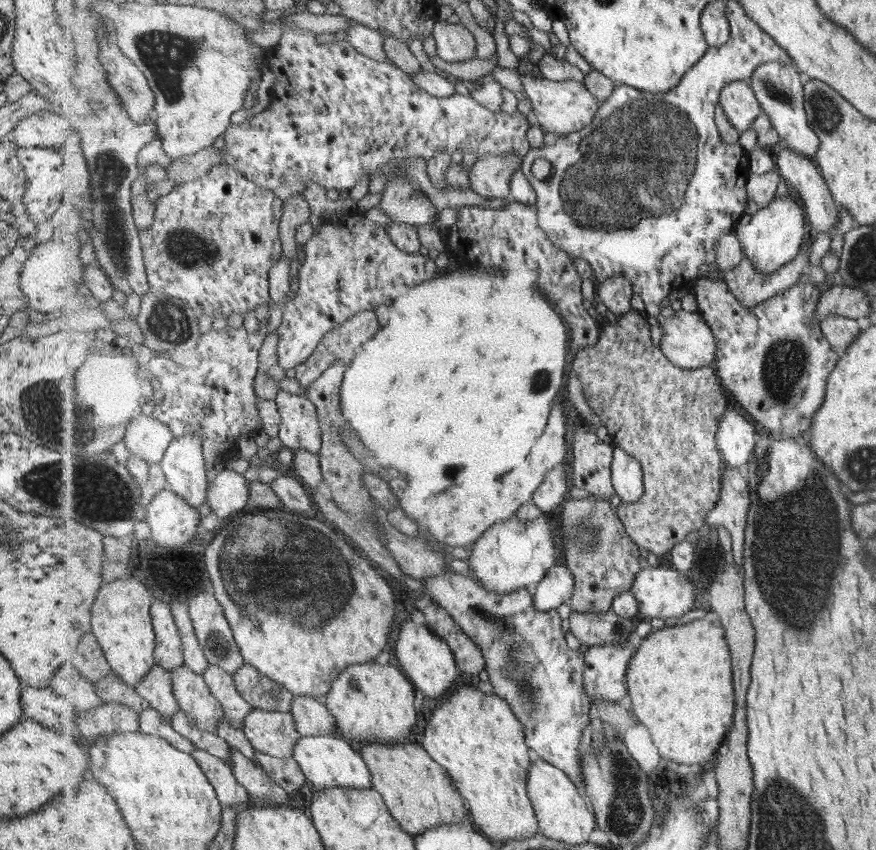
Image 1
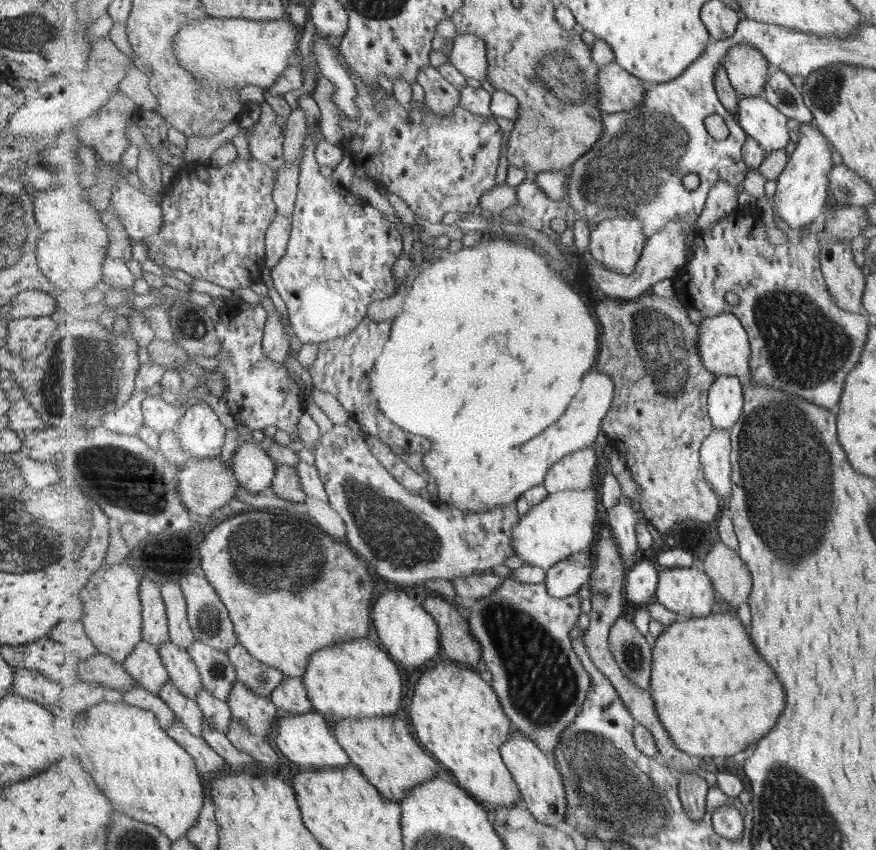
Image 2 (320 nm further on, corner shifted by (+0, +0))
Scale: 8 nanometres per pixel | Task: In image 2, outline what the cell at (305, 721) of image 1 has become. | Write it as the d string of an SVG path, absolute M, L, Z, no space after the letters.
M285 677L271 694L272 701L282 710L291 713L311 713L315 711L309 698L306 684L301 677Z

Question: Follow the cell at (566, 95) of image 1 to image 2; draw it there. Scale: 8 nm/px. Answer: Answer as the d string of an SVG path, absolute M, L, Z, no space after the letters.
M611 61L599 71L601 108L607 114L623 113L643 106L648 84L625 70L617 61Z

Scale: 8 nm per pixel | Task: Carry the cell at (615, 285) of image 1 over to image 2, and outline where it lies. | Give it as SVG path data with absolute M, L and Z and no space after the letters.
M634 214L601 221L598 227L592 228L590 239L589 252L592 258L602 262L610 271L624 275L630 275L635 272L647 242L646 234L644 233L644 222Z

